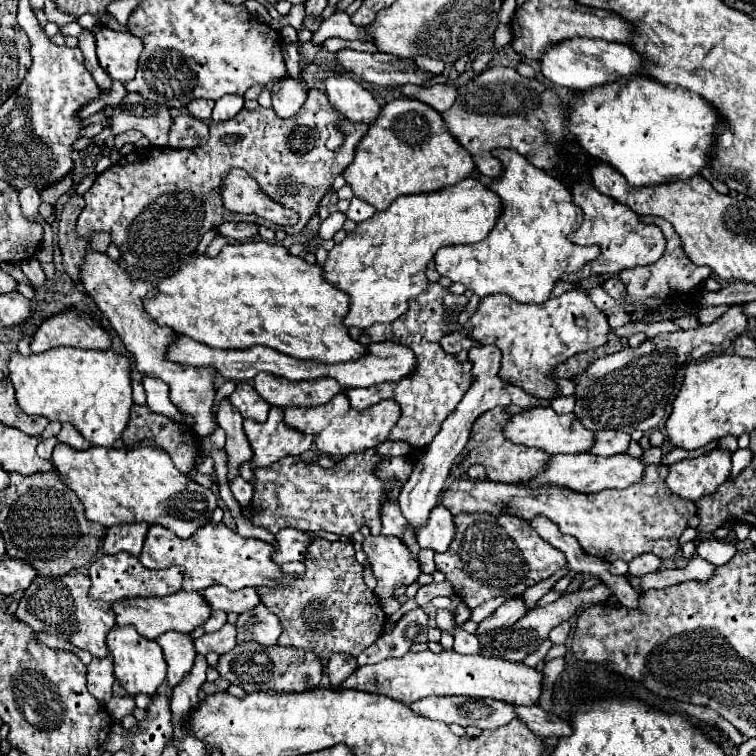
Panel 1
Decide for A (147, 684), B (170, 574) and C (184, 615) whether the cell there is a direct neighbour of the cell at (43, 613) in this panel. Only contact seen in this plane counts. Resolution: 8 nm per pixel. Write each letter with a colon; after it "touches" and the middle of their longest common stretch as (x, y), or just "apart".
A: touches (105, 639)
B: touches (92, 597)
C: touches (114, 614)

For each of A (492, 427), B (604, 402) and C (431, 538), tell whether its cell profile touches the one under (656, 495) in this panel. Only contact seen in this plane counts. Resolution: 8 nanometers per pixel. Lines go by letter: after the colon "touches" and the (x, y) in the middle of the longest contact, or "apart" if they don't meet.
A: touches (501, 481)
B: apart
C: touches (446, 508)

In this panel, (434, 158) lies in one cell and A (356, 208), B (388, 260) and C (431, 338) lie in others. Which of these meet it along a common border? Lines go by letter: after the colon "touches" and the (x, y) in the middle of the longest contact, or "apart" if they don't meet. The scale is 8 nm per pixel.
A: touches (366, 202)
B: touches (422, 193)
C: apart

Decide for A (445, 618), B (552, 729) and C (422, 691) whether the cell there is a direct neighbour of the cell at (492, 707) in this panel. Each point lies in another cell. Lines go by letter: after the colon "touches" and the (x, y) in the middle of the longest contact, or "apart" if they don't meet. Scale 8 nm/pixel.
A: apart
B: touches (514, 711)
C: touches (463, 695)

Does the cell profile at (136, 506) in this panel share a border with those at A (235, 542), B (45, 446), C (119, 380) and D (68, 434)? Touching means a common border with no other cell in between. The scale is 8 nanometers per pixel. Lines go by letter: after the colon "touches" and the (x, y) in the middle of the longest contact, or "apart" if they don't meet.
A: touches (175, 533)
B: touches (53, 450)
C: touches (102, 445)
D: touches (74, 447)

